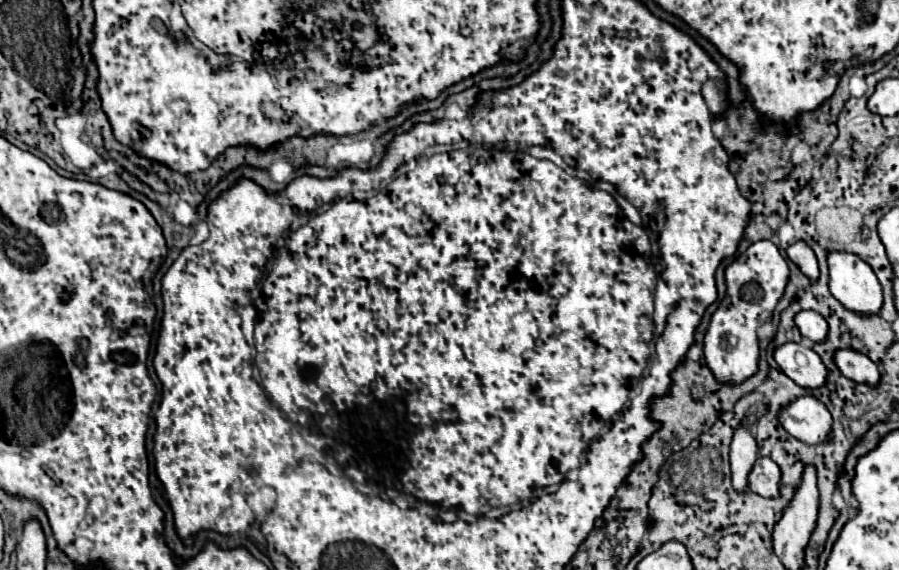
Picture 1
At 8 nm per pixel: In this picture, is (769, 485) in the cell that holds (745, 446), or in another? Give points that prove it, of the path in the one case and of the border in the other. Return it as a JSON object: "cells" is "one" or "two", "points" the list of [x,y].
{"cells":"two","points":[[747,488],[749,472],[751,471],[751,468],[753,467],[753,464],[755,463],[755,460],[757,460],[759,455]]}

